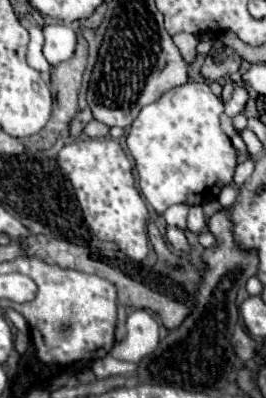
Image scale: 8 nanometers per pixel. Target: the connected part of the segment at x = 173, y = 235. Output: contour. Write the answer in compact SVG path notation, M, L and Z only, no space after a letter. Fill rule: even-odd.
M167 227L167 241L169 241L175 249L179 249L179 251L183 251L183 253L191 253L191 245L189 245L189 241L187 241L187 237L185 237L185 233L183 233L181 229Z

